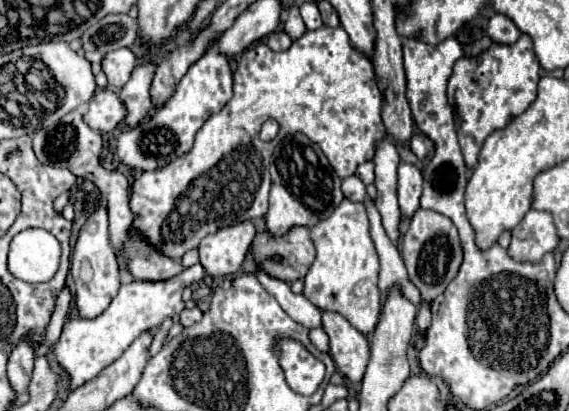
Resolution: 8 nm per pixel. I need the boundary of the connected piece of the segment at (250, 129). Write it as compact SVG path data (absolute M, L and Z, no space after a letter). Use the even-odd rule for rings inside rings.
M321 26L319 30L305 32L291 44L289 50L283 52L273 52L265 42L257 42L255 46L247 48L233 74L233 92L233 98L223 106L223 110L209 116L209 120L201 126L195 144L187 154L157 170L145 170L141 176L137 174L131 184L131 228L139 230L147 244L167 258L183 258L183 254L197 248L205 236L227 226L263 218L267 214L271 174L265 170L265 166L269 166L273 148L285 136L297 132L309 136L315 144L319 144L329 164L341 178L355 174L359 164L371 160L375 156L377 142L387 136L381 118L383 96L375 82L373 64L367 56L351 48L349 36L341 26ZM267 118L277 120L281 126L279 136L271 142L259 140L259 130Z

